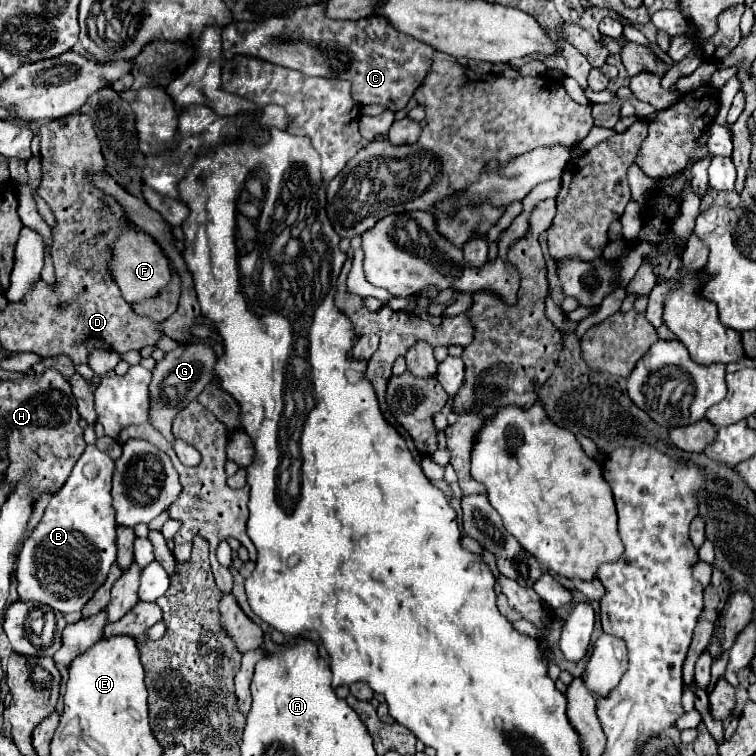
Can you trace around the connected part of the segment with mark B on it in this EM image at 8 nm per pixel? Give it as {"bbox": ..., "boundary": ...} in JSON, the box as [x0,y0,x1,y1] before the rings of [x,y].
{"bbox":[17,446,115,612],"boundary":[[[87,446],[63,488],[51,498],[41,522],[25,540],[17,560],[17,594],[23,602],[77,612],[103,586],[115,562],[115,510],[111,506],[111,474],[115,462],[97,446]]]}

